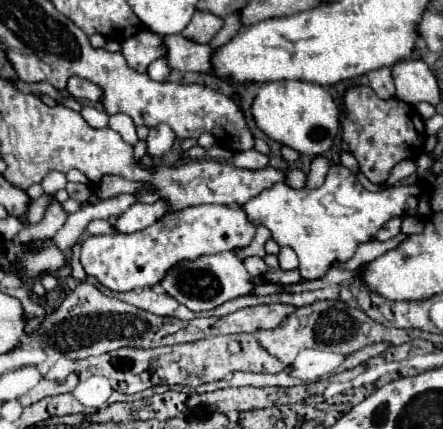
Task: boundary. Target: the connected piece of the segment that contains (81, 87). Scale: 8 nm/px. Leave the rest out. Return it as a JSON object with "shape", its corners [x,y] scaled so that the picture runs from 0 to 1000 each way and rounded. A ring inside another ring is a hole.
{"shape":[[[174,177],[156,182],[151,210],[156,210],[156,219],[160,219],[165,228],[174,228],[174,233],[192,228],[192,233],[205,233],[205,238],[228,238],[228,219],[233,219],[228,200],[210,196],[210,191],[201,191],[201,186],[174,182]]]}

